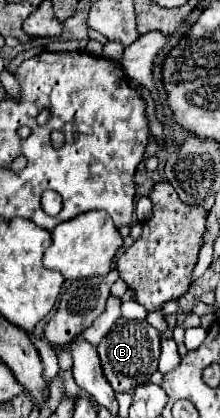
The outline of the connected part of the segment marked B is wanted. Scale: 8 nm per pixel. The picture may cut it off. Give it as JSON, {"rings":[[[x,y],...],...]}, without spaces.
{"rings":[[[117,319],[117,323],[111,327],[105,339],[97,345],[101,365],[105,371],[107,381],[115,391],[131,391],[137,385],[143,385],[149,381],[149,377],[157,371],[157,361],[161,353],[161,333],[151,327],[147,321],[135,321],[135,319]]]}

